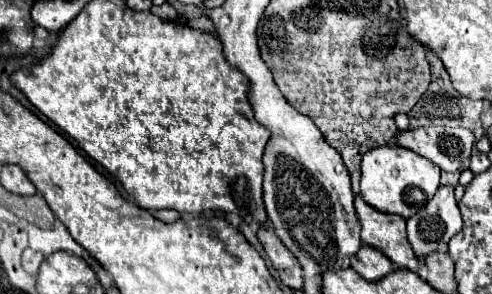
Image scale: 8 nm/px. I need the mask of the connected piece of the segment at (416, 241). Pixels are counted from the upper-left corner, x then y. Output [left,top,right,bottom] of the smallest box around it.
[408,187,462,259]

